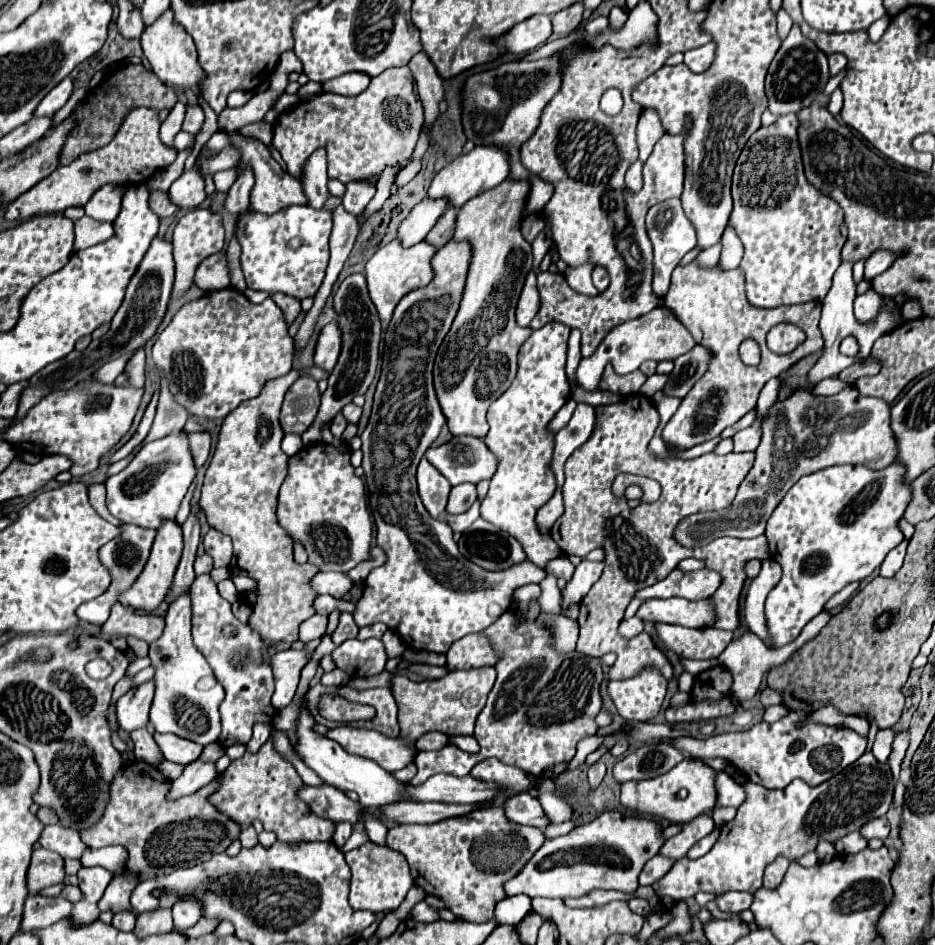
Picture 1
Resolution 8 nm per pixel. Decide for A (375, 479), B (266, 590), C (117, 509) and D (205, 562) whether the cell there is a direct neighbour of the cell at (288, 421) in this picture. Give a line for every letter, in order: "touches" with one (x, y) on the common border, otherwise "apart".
A: apart
B: touches (282, 402)
C: apart
D: apart

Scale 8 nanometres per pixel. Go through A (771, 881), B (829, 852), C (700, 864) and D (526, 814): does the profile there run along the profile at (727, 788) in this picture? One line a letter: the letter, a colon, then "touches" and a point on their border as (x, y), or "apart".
A: apart
B: apart
C: touches (746, 796)
D: apart

